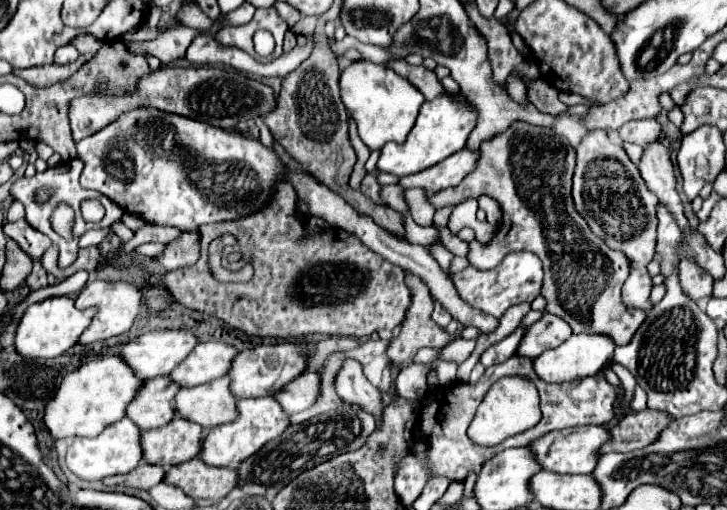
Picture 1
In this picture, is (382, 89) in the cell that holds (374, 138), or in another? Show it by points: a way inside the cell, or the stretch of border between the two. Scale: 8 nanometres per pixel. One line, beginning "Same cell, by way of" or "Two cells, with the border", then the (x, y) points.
Same cell, by way of (388, 114)

